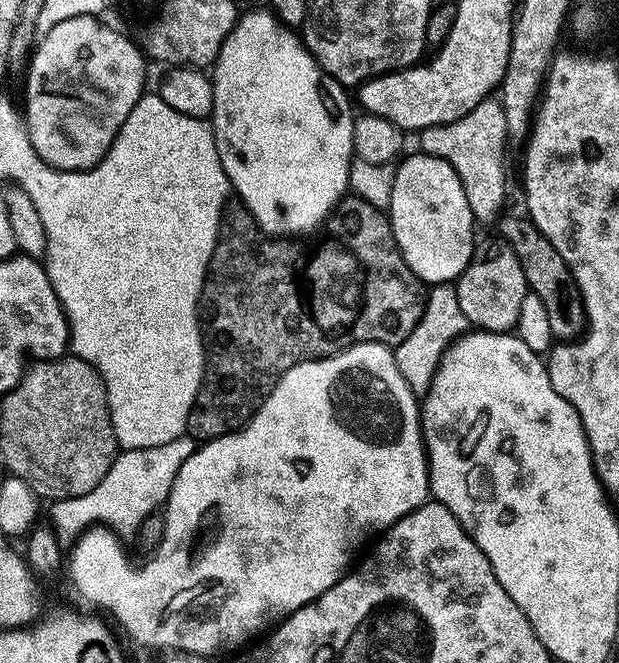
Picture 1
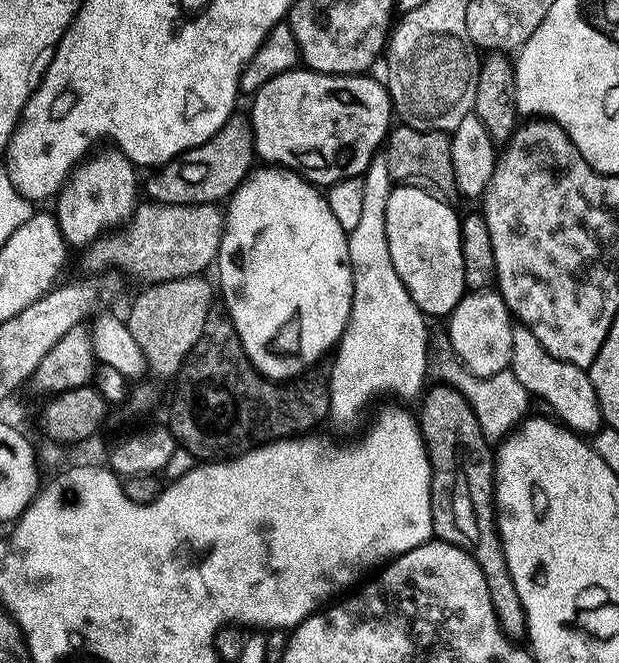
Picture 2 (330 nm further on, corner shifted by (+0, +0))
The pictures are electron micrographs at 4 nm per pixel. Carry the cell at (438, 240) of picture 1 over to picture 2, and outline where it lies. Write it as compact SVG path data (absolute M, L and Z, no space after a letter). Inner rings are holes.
M396 186L390 194L386 209L386 233L389 238L390 253L399 278L409 291L410 298L428 318L433 316L451 317L452 311L464 301L468 292L466 282L466 262L462 258L462 220L444 200L431 196L424 186Z

